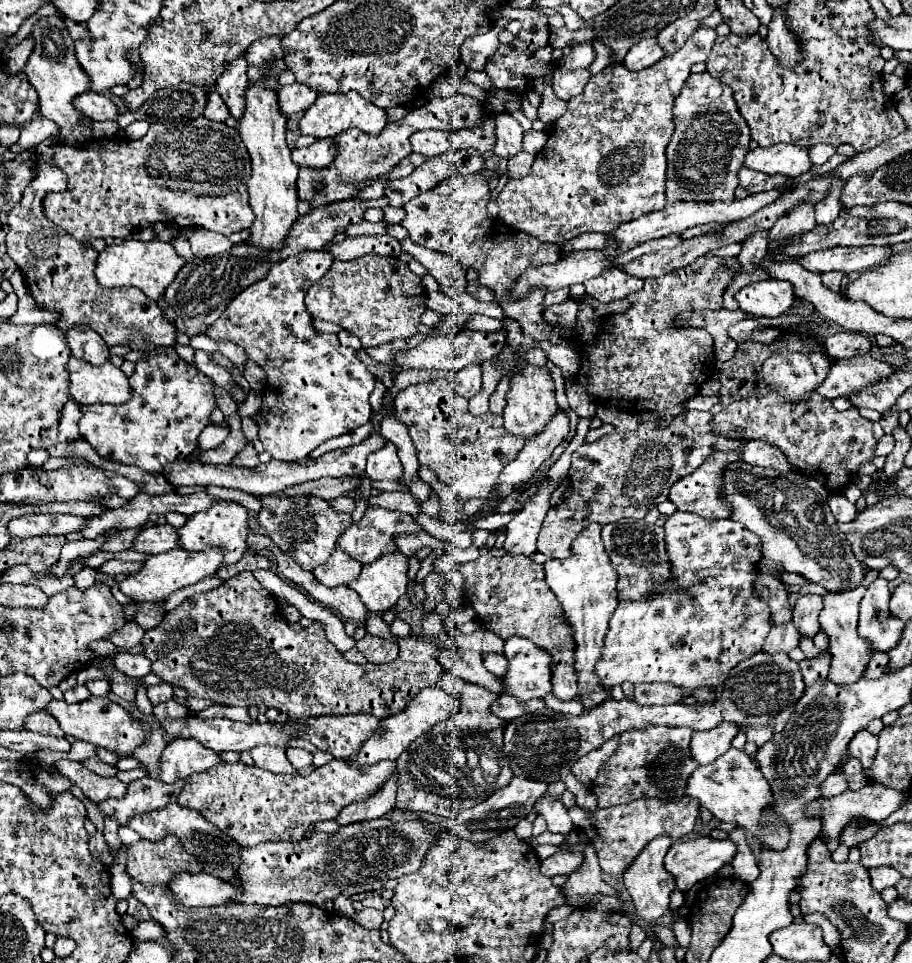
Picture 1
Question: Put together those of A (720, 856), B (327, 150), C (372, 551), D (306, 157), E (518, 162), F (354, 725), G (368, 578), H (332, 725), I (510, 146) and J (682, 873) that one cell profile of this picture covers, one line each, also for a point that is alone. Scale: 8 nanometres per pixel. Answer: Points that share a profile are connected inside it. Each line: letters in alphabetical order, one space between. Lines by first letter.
A J
B D
C
E
F H
G
I

